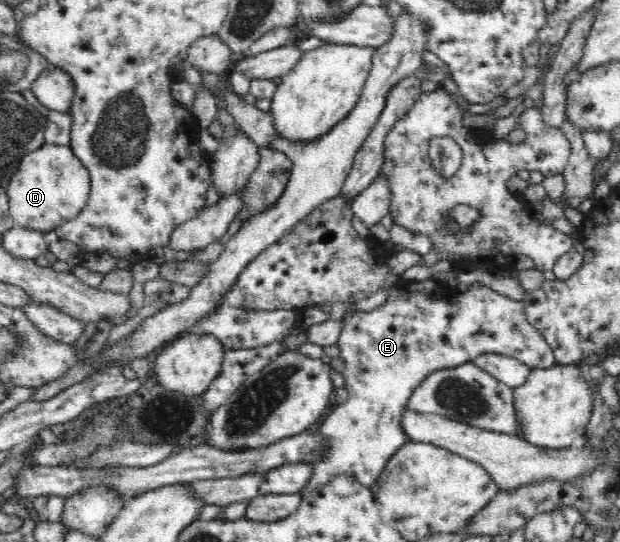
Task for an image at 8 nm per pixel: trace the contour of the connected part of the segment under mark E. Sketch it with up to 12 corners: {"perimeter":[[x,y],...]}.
{"perimeter":[[399,281],[337,347],[348,398],[302,496],[369,489],[431,373],[485,353],[556,365],[522,301]]}

